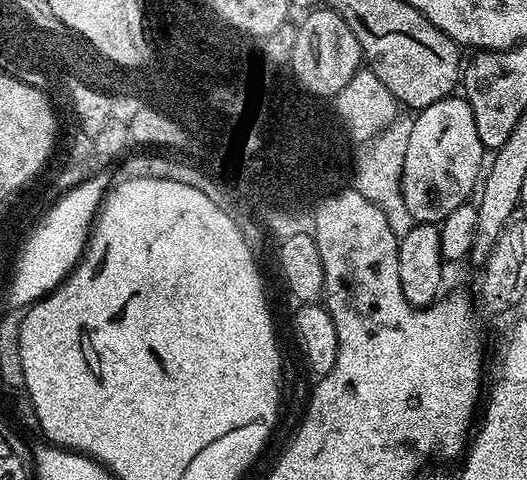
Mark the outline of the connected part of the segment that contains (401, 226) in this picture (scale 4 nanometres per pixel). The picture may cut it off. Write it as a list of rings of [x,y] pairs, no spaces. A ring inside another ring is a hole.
[[[409,119],[401,120],[396,120],[394,124],[385,126],[373,137],[366,148],[368,151],[365,157],[359,157],[355,161],[355,181],[353,181],[353,187],[365,199],[380,208],[386,228],[398,240],[406,236],[415,224],[402,197],[403,161],[406,158],[407,143],[410,142],[413,123]]]

